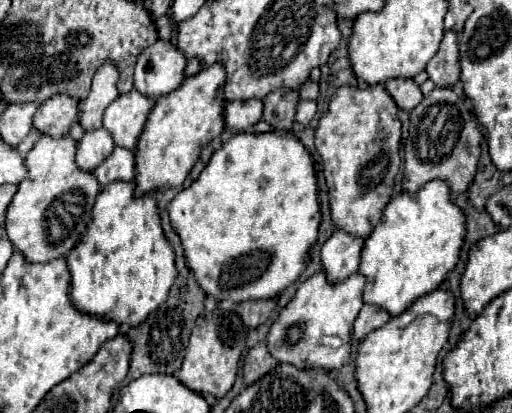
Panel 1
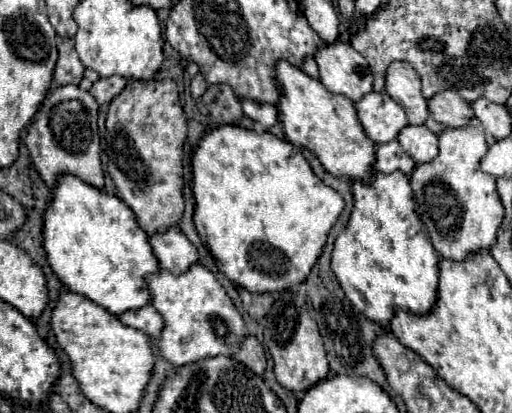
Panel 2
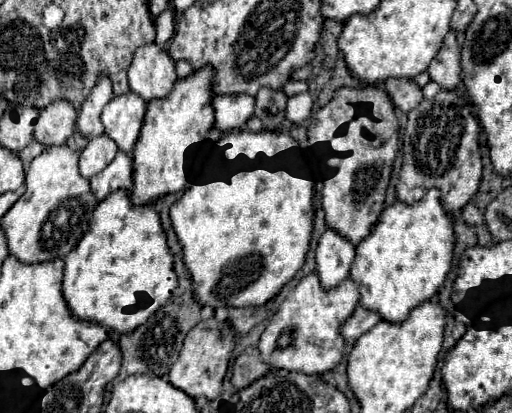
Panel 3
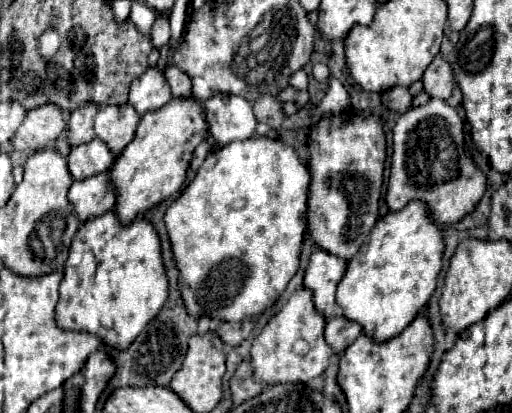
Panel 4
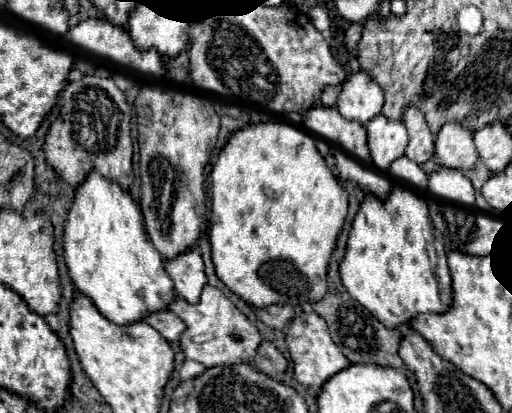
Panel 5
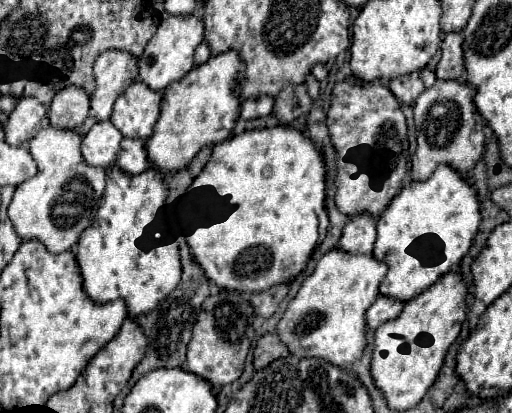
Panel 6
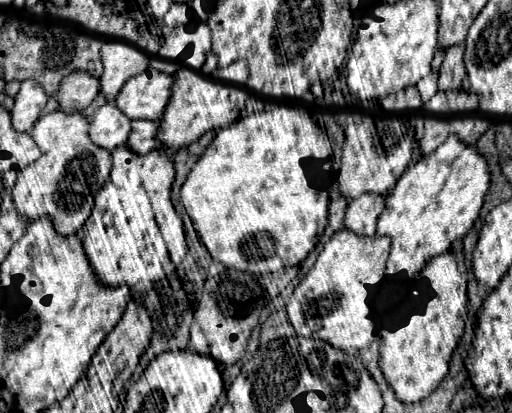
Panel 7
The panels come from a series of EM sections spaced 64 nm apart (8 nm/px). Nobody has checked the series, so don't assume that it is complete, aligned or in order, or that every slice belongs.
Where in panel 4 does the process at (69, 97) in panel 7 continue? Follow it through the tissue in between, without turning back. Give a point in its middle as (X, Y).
(41, 129)

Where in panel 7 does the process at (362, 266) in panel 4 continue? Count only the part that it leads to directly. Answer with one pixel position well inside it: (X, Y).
(437, 201)

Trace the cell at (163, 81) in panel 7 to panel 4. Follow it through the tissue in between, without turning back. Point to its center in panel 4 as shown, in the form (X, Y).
(116, 125)

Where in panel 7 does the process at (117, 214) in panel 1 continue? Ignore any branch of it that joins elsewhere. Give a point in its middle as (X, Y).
(133, 236)

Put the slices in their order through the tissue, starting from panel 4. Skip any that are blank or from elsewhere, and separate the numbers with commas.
4, 5, 3, 1, 2, 6, 7

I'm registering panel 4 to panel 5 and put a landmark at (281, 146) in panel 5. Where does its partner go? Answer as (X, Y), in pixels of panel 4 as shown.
(242, 160)

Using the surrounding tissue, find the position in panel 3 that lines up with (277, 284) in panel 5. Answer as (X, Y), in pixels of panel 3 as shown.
(238, 287)

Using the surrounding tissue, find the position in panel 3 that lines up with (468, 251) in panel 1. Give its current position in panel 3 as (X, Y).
(465, 261)

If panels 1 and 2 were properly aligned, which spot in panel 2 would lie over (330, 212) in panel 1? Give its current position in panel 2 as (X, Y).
(188, 213)

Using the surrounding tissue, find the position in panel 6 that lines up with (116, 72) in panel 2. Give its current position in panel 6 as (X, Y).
(397, 72)

